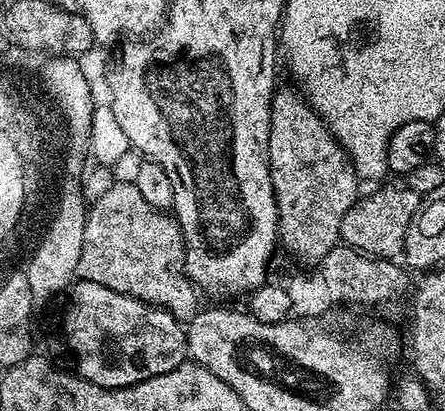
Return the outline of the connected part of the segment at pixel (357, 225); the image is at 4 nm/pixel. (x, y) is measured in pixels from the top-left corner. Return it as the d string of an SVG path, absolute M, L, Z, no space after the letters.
M399 187L378 189L365 197L366 194L355 201L348 215L344 215L344 223L340 223L341 240L370 257L397 258L405 250L407 237L411 236L420 195L411 189Z

